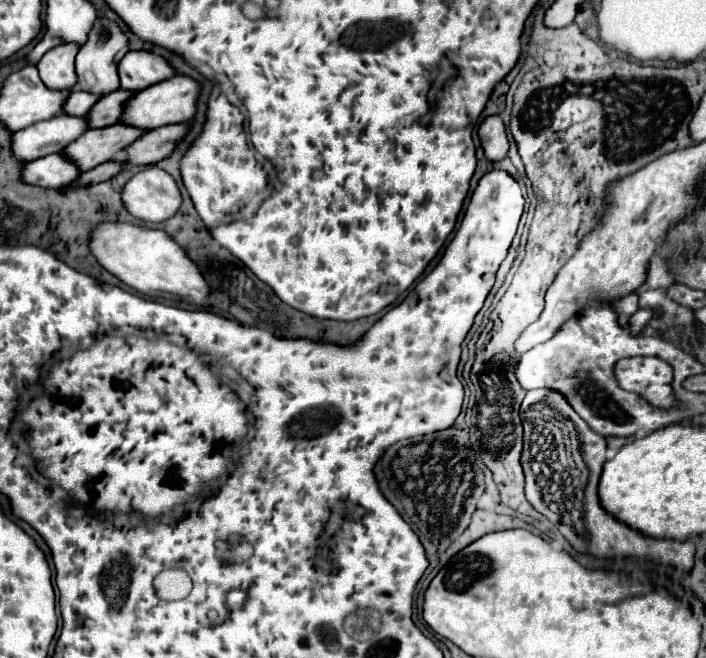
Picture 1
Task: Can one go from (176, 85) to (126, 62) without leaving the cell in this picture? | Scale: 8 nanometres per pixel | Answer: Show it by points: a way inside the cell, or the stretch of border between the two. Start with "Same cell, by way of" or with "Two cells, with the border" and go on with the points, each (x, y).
Two cells, with the border (134, 93), (176, 75)

